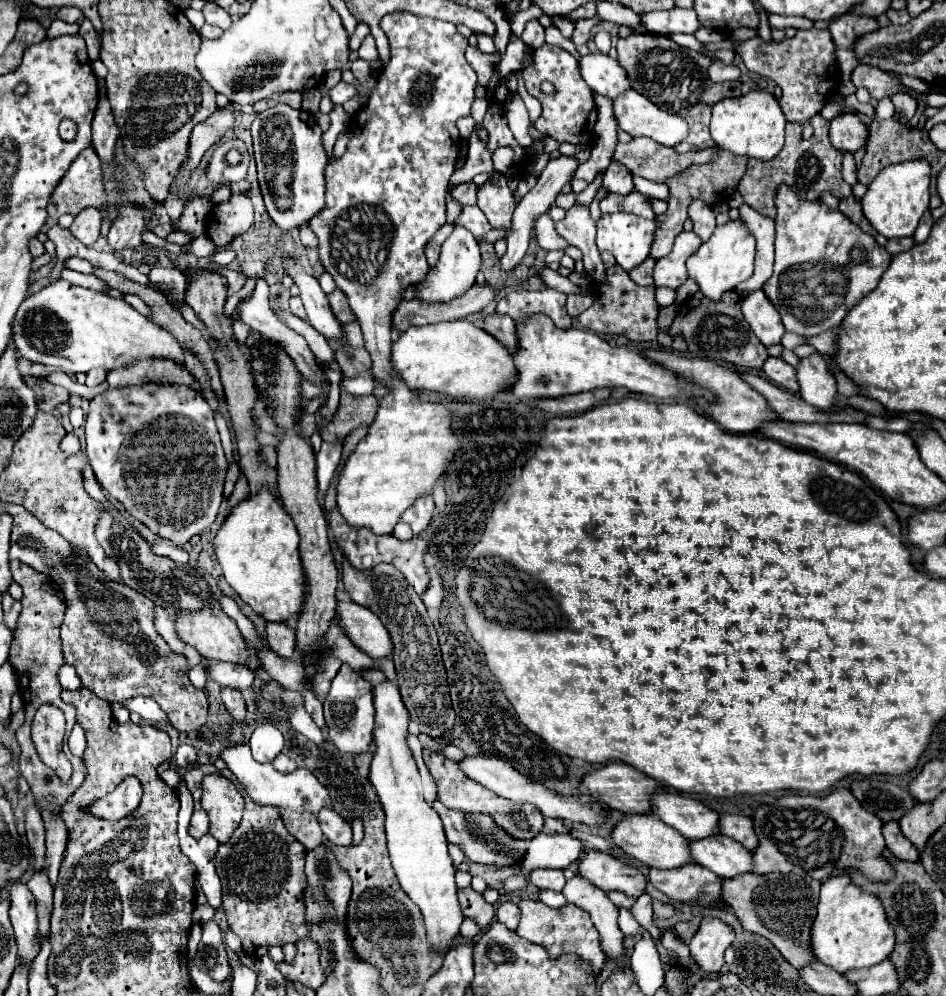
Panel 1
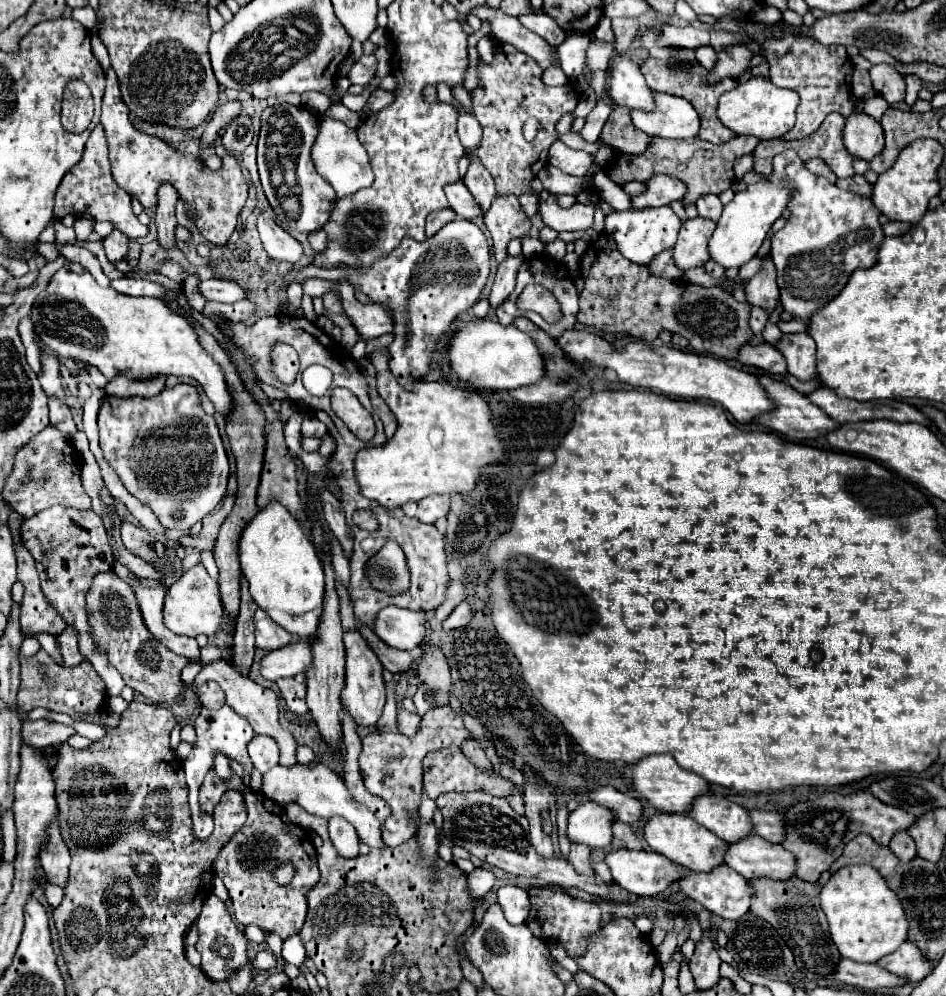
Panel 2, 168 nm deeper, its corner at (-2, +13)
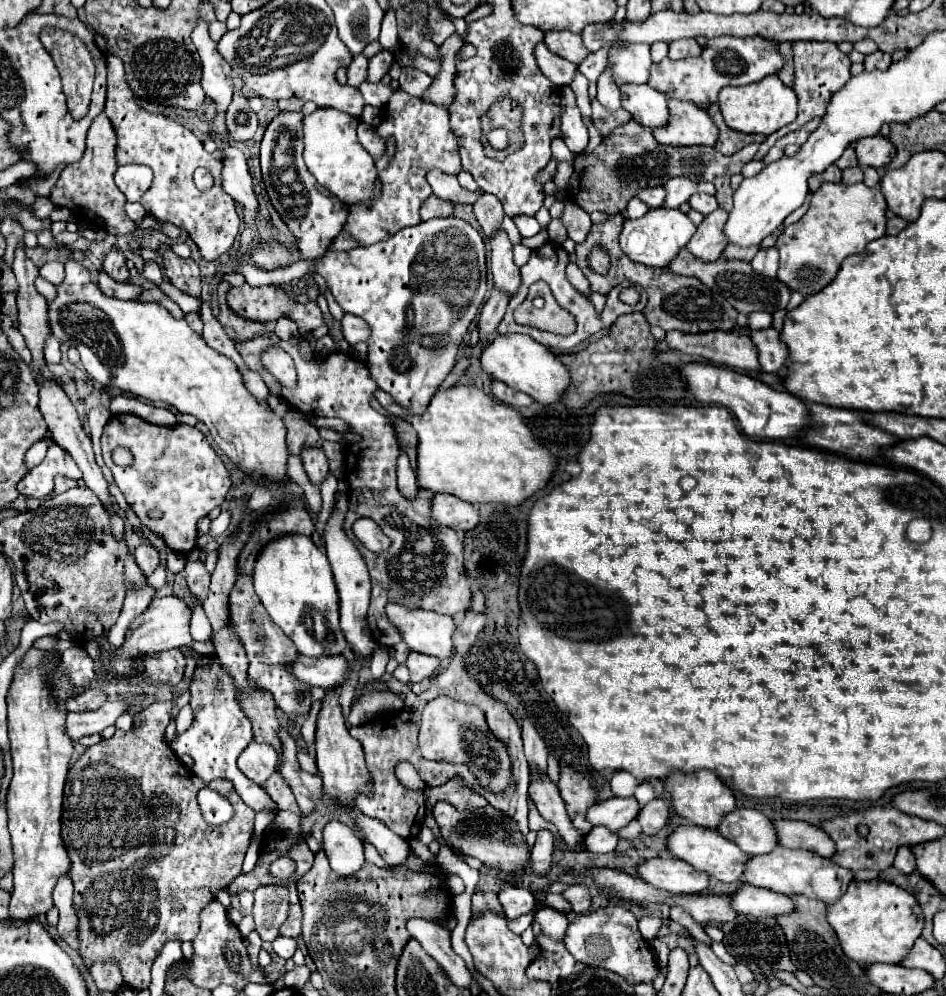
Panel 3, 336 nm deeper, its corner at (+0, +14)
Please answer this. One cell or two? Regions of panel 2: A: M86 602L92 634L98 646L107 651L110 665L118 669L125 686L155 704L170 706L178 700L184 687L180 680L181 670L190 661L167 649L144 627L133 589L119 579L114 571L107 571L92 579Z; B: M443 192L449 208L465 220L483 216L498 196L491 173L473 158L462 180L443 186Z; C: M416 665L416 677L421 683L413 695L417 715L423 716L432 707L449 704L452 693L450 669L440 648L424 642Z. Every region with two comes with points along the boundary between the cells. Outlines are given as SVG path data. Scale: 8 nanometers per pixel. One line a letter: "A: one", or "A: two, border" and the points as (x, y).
A: one
B: two, border (462, 180), (469, 194), (478, 204), (482, 214)
C: one

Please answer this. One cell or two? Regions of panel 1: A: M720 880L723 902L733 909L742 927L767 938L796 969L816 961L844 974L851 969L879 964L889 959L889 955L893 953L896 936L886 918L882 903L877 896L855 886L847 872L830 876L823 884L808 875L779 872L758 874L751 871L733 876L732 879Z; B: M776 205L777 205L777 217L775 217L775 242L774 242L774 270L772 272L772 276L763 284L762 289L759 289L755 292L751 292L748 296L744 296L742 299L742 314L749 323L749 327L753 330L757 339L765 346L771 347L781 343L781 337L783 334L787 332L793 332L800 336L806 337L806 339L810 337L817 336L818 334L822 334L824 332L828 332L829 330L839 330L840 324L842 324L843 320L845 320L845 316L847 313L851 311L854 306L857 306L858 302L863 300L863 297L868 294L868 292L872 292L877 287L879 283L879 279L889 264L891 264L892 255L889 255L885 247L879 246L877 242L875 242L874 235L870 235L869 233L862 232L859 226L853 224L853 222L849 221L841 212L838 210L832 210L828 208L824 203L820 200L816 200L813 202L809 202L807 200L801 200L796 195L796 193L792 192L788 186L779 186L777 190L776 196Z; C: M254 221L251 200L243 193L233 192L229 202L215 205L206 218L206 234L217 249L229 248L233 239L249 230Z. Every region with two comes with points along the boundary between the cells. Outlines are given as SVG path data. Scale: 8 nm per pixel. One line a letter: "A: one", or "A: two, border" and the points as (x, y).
A: two, border (821, 884), (816, 903), (816, 913), (809, 931), (809, 950), (814, 960)
B: two, border (762, 289), (764, 295), (778, 311), (785, 331)
C: one

